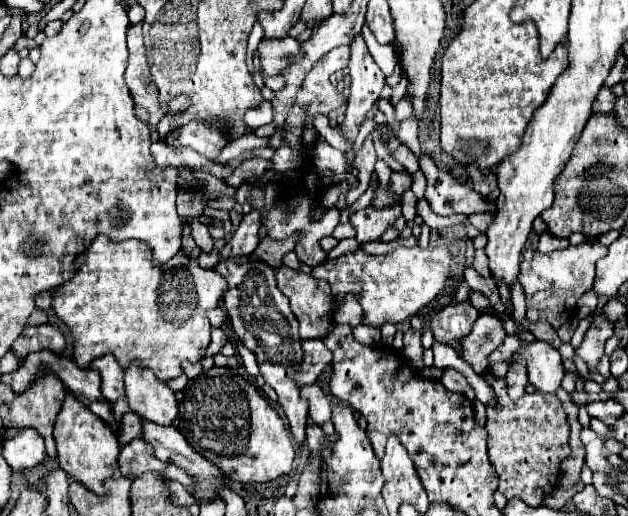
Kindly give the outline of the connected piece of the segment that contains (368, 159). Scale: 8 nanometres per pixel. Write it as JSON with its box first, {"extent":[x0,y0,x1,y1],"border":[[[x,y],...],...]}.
{"extent":[346,139,376,205],"border":[[[366,139],[364,141],[364,145],[362,145],[362,149],[356,153],[356,159],[354,159],[354,165],[356,165],[356,171],[358,171],[358,187],[356,189],[352,189],[348,195],[346,195],[346,199],[348,199],[348,203],[352,205],[366,189],[368,189],[368,185],[370,185],[370,177],[372,177],[372,173],[374,173],[374,163],[376,163],[376,151],[374,151],[374,147],[372,147],[372,141],[370,139]]]}

